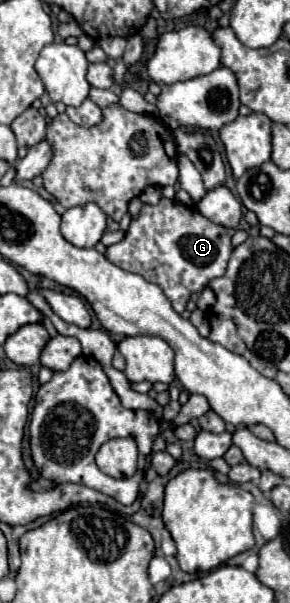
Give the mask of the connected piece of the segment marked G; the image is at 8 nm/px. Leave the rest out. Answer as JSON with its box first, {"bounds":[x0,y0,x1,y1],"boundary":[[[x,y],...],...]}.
{"bounds":[105,197,235,313],"boundary":[[[161,197],[157,205],[141,207],[139,215],[131,219],[123,241],[109,245],[105,249],[105,257],[117,267],[157,283],[171,301],[173,309],[183,313],[191,293],[201,293],[213,279],[225,273],[233,251],[233,233],[235,229],[211,223],[195,207]]]}

